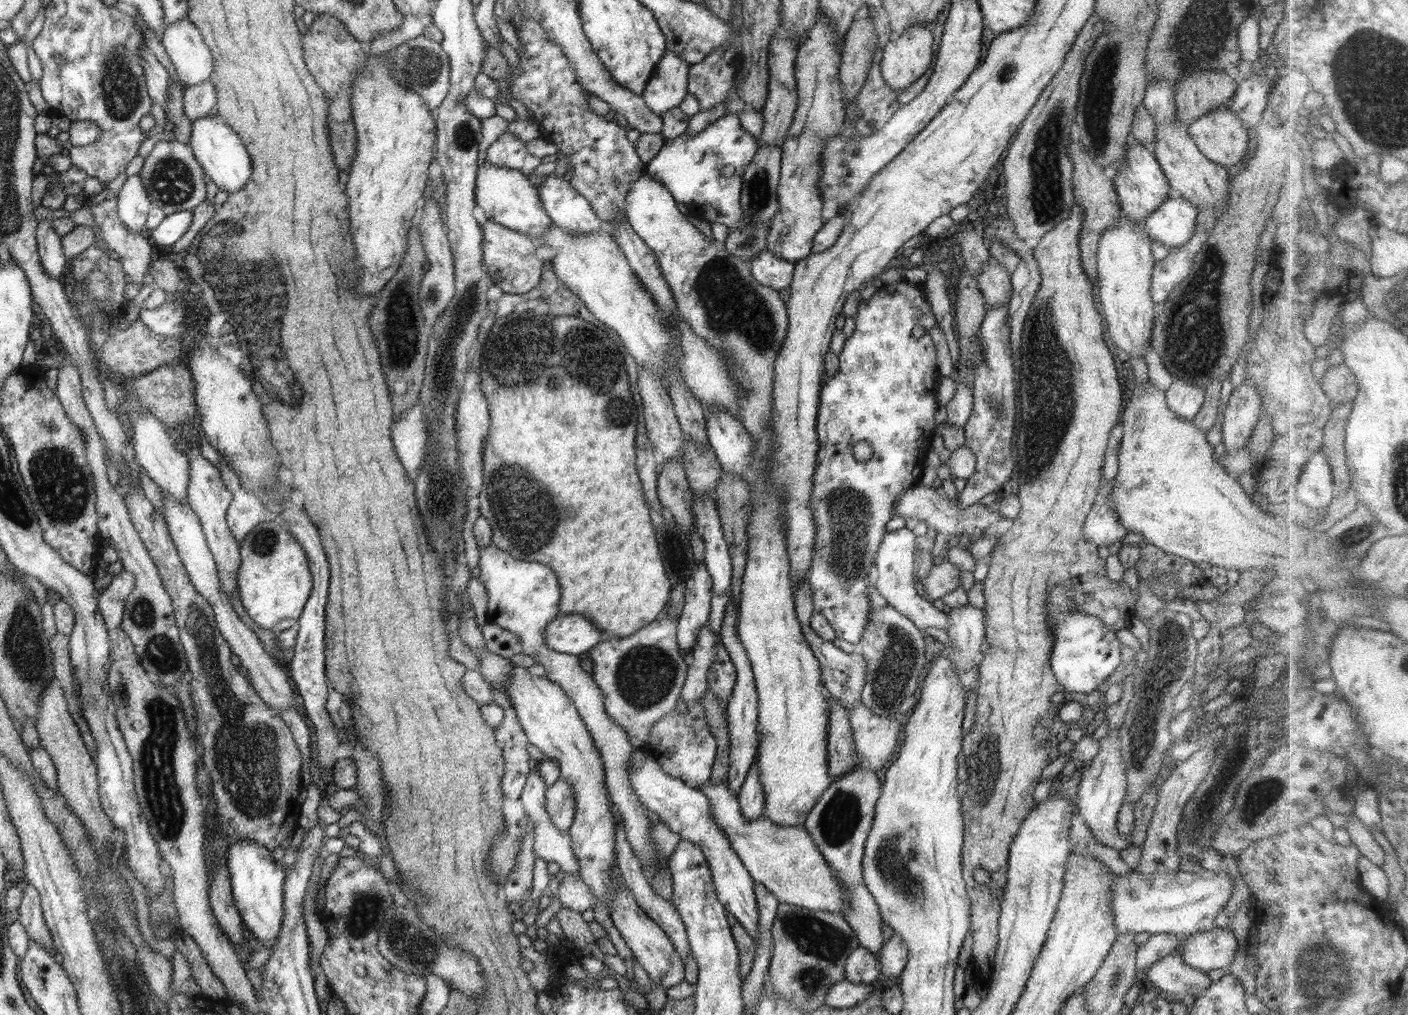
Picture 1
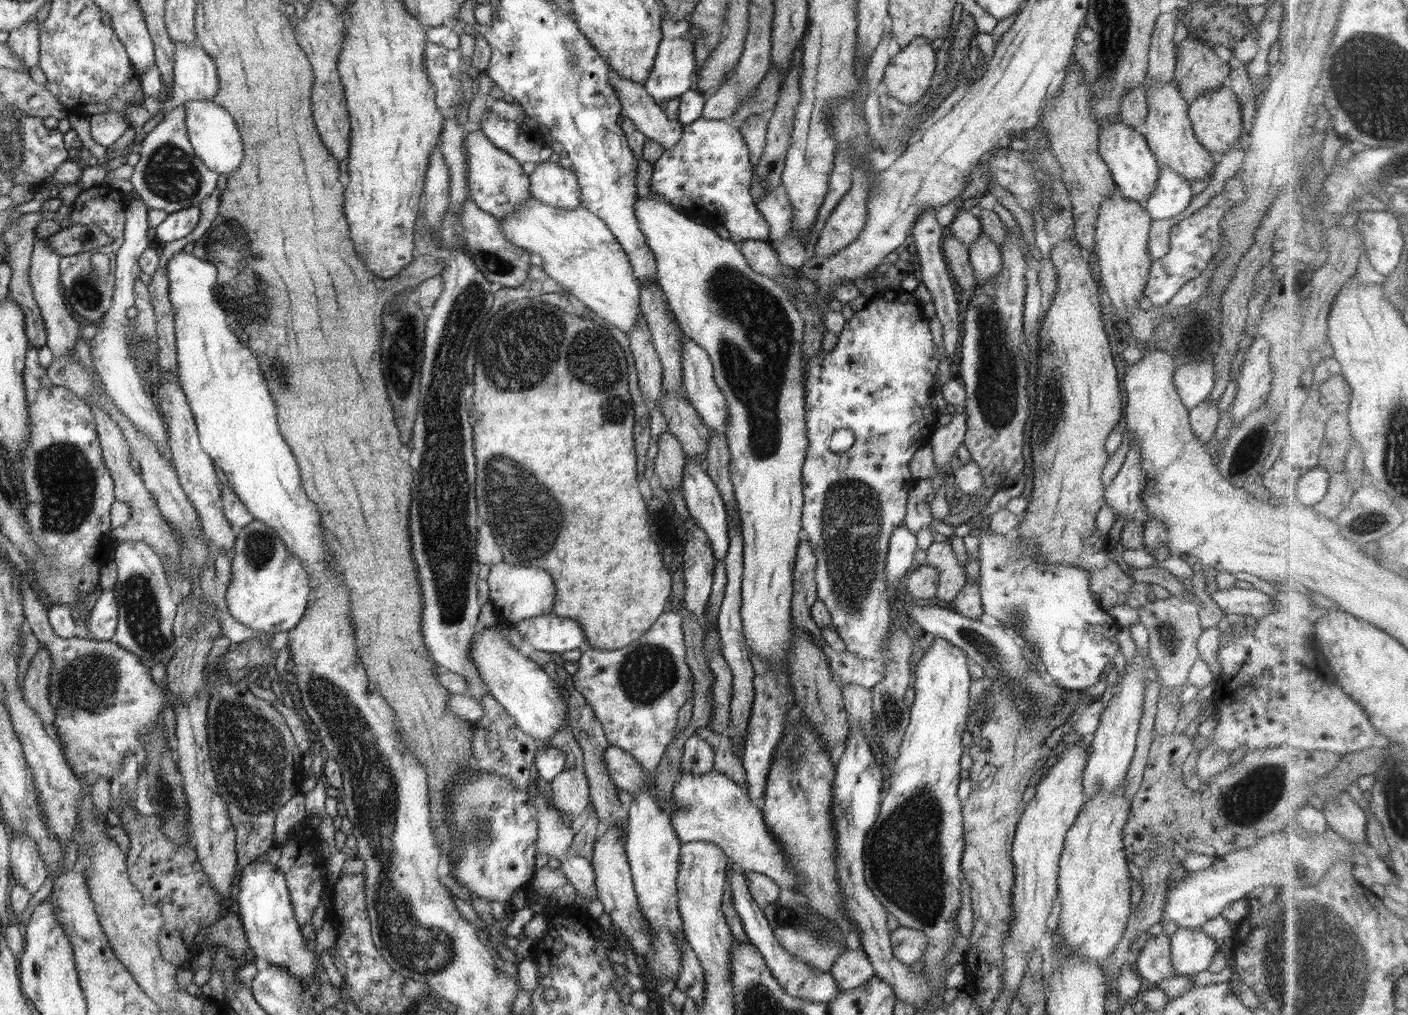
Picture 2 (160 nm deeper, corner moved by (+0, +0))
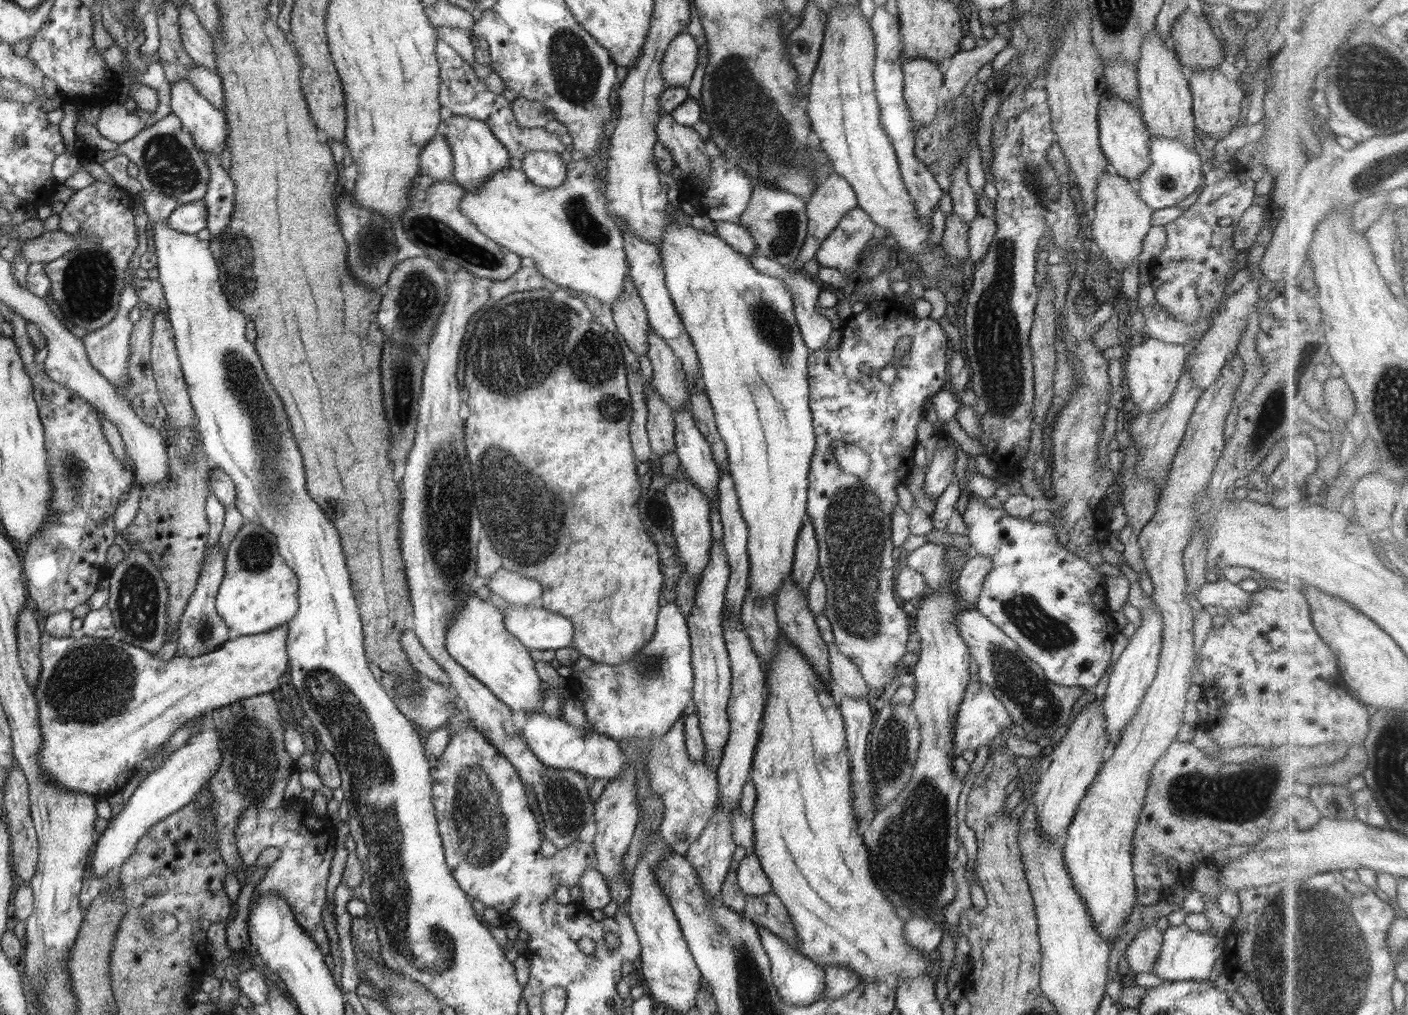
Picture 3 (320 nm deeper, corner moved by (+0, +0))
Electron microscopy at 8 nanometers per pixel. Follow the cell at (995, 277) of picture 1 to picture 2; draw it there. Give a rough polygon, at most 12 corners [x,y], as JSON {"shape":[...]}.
{"shape":[[984,232],[969,261],[984,284],[1002,268],[999,246]]}

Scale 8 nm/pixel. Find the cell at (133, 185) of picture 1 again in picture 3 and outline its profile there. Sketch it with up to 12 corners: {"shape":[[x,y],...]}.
{"shape":[[126,276],[119,314],[81,339],[90,364],[118,390],[127,362],[139,296]]}

